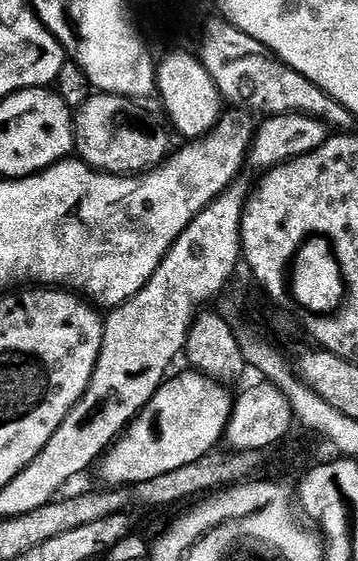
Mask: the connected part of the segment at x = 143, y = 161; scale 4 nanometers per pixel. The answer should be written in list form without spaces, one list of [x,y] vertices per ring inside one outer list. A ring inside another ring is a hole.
[[[99,92],[74,109],[74,155],[91,168],[110,172],[112,176],[142,174],[163,163],[169,155],[168,129],[155,128],[154,122],[135,104],[138,103],[126,96],[110,96],[108,92]]]

